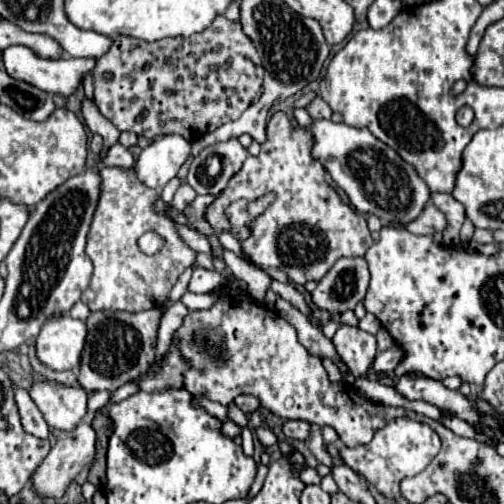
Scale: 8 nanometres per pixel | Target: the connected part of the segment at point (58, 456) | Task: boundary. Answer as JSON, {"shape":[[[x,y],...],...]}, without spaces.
{"shape":[[[80,423],[74,429],[72,437],[60,439],[52,447],[52,451],[46,455],[46,459],[40,463],[40,467],[34,471],[34,475],[32,475],[32,485],[34,485],[36,495],[52,497],[56,501],[62,499],[64,493],[68,491],[70,483],[74,481],[74,477],[82,471],[82,467],[92,463],[92,459],[94,459],[94,443],[96,443],[96,435],[94,435],[94,429],[88,423]]]}

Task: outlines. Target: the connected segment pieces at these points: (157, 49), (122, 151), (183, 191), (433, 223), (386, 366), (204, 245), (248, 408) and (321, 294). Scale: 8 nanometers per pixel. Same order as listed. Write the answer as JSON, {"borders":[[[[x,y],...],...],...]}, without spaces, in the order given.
{"borders":[[[[220,15],[208,29],[194,33],[192,37],[168,37],[154,43],[136,37],[116,37],[108,53],[96,61],[92,75],[94,101],[100,113],[120,131],[132,131],[146,139],[176,133],[186,141],[194,141],[200,135],[218,129],[226,119],[234,121],[242,115],[242,111],[260,95],[264,67],[252,39],[242,31],[240,21],[228,21]]],[[[120,143],[108,147],[106,155],[102,157],[104,165],[116,165],[116,167],[134,167],[134,157],[130,155],[130,151],[126,147],[122,147]]],[[[182,183],[174,195],[174,207],[180,211],[186,211],[194,199],[196,199],[196,191],[188,183]]],[[[428,201],[428,205],[424,207],[424,213],[420,213],[420,217],[416,217],[404,227],[414,235],[434,235],[436,231],[444,231],[446,217]]],[[[392,345],[392,347],[386,349],[386,351],[380,351],[380,353],[376,355],[376,359],[374,359],[374,365],[372,365],[374,373],[382,375],[382,373],[390,373],[390,371],[394,371],[396,365],[400,363],[402,355],[404,355],[404,351],[400,351],[398,345]]],[[[176,225],[176,229],[178,229],[180,237],[182,237],[194,251],[202,251],[202,253],[208,253],[208,255],[210,255],[210,243],[208,243],[198,231],[192,231],[192,229],[184,227],[184,225]]],[[[240,395],[234,399],[234,403],[244,411],[244,413],[254,413],[260,409],[260,401],[252,395]]],[[[342,257],[338,263],[318,281],[312,291],[312,303],[320,311],[328,311],[332,319],[340,313],[356,309],[368,291],[368,265],[364,257]]]]}

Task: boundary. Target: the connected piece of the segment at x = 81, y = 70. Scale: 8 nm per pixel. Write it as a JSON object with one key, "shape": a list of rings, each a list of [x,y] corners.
{"shape":[[[10,45],[6,49],[2,49],[2,65],[4,71],[18,81],[30,83],[46,93],[60,93],[60,95],[70,95],[72,91],[76,91],[80,79],[92,71],[94,67],[94,59],[72,59],[72,57],[60,57],[60,59],[44,59],[40,55],[36,55],[32,49],[24,47],[24,45]]]}

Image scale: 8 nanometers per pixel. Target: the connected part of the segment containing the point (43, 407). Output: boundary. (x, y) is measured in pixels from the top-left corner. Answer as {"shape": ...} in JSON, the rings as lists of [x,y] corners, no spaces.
{"shape":[[[38,381],[30,387],[30,397],[44,415],[50,429],[74,429],[86,415],[86,391],[80,387],[68,387],[56,381]]]}

